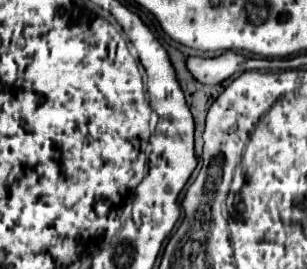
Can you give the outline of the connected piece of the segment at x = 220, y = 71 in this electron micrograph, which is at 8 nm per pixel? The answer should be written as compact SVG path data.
M222 53L220 57L188 57L186 59L186 69L194 77L194 81L202 85L220 85L222 81L230 79L234 73L242 73L248 67L248 57L238 55L238 53Z

